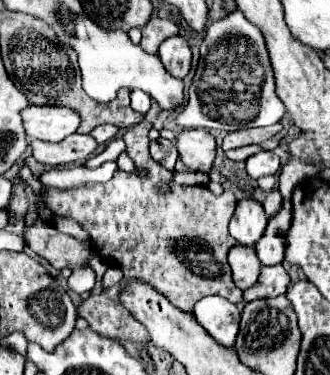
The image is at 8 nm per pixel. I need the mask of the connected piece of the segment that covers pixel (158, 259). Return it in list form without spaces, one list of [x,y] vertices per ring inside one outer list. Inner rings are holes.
[[[143,120],[123,134],[127,154],[135,162],[135,172],[117,170],[105,184],[83,184],[71,190],[49,188],[45,194],[45,202],[51,212],[79,222],[81,228],[89,232],[95,252],[105,262],[117,262],[123,272],[123,278],[115,286],[83,300],[79,304],[79,316],[89,322],[93,332],[105,338],[131,340],[139,344],[147,344],[151,340],[149,332],[141,328],[141,322],[135,320],[119,300],[119,292],[131,280],[141,280],[153,286],[173,306],[189,314],[193,314],[195,302],[209,294],[225,296],[233,304],[243,300],[243,292],[233,284],[227,264],[227,252],[237,244],[227,230],[237,204],[233,192],[225,190],[221,196],[215,196],[207,186],[173,186],[169,194],[157,194],[155,184],[159,180],[171,180],[173,172],[157,166],[149,158],[149,130],[151,124]],[[141,170],[145,170],[147,176],[139,176],[137,172]],[[171,234],[175,234],[175,238],[169,238]]]

